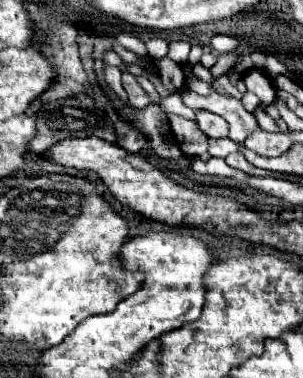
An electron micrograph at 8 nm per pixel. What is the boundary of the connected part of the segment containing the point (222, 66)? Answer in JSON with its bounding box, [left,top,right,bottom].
[209,54,237,84]

